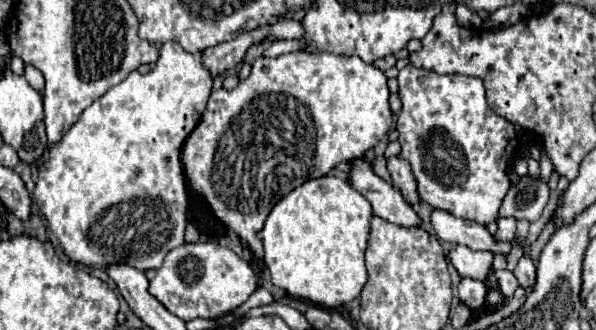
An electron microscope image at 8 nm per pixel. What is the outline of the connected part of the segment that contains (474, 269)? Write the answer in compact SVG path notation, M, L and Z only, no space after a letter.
M457 246L449 252L449 258L461 276L477 280L485 280L493 264L493 252L473 252L467 246Z

